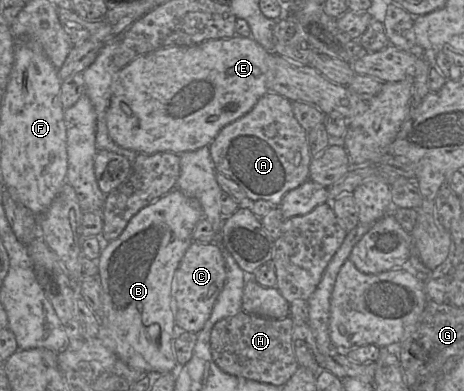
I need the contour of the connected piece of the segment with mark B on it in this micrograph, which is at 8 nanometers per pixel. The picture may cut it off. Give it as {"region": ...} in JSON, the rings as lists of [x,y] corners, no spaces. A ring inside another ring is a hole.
{"region":[[[175,188],[169,193],[163,195],[153,203],[145,206],[139,212],[137,212],[128,222],[127,226],[115,240],[112,240],[104,246],[101,251],[100,256],[97,259],[97,265],[99,268],[99,279],[101,283],[101,317],[99,333],[96,337],[101,338],[103,343],[115,352],[122,360],[124,360],[132,368],[138,369],[145,372],[157,372],[157,373],[170,373],[175,372],[179,368],[177,360],[175,358],[175,353],[173,349],[173,341],[178,332],[175,325],[175,318],[173,313],[173,301],[172,301],[172,288],[173,288],[173,278],[174,274],[191,243],[193,242],[192,234],[196,224],[203,217],[203,212],[200,204],[193,198],[186,196],[179,189]],[[158,324],[160,326],[160,338],[158,341],[154,342],[148,339],[146,330],[147,327]]]}

